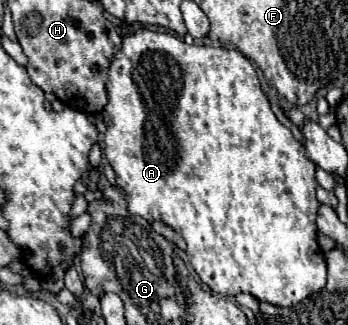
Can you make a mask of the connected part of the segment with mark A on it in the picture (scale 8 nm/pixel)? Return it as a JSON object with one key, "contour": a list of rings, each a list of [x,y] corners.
{"contour":[[[138,30],[126,34],[122,38],[122,46],[114,52],[114,58],[108,68],[108,104],[102,112],[106,134],[104,134],[104,152],[110,166],[116,172],[116,186],[124,194],[128,202],[128,212],[132,216],[142,216],[148,222],[160,220],[172,226],[182,238],[186,240],[188,260],[194,266],[200,280],[210,286],[214,292],[222,296],[236,296],[240,292],[252,294],[260,302],[268,302],[274,306],[294,306],[310,296],[314,290],[322,290],[326,284],[326,262],[324,254],[320,254],[320,246],[316,242],[316,170],[314,162],[306,158],[304,146],[292,136],[292,132],[278,122],[274,112],[270,110],[270,102],[266,94],[260,90],[260,82],[252,64],[238,52],[228,48],[214,48],[214,46],[196,46],[186,44],[182,38],[172,36],[170,32],[152,32],[152,30]]]}

